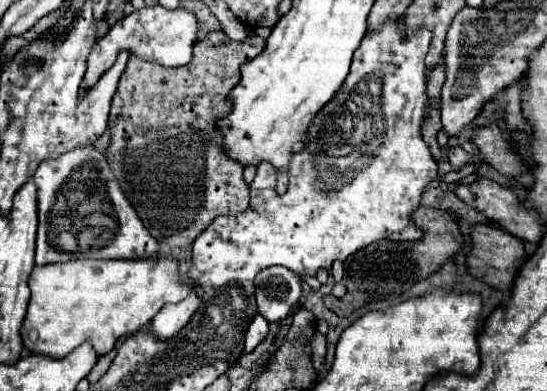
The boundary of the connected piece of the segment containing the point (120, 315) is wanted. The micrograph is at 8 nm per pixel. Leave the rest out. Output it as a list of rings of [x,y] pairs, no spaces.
[[[149,258],[149,260],[67,260],[45,264],[43,268],[33,268],[29,276],[31,300],[29,310],[21,326],[21,340],[31,354],[47,358],[63,358],[73,352],[79,344],[91,342],[99,356],[105,356],[115,348],[119,338],[137,332],[141,326],[151,324],[155,314],[169,302],[181,302],[191,286],[181,284],[177,276],[177,260],[169,258]]]

